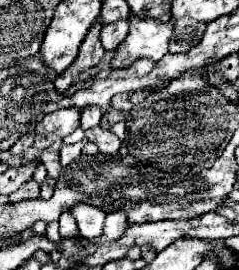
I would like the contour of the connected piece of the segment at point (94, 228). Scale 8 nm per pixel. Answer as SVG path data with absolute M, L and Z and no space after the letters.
M75 205L75 209L71 209L71 215L77 221L77 229L81 237L95 239L97 235L101 235L105 215L107 215L103 209L93 205Z

